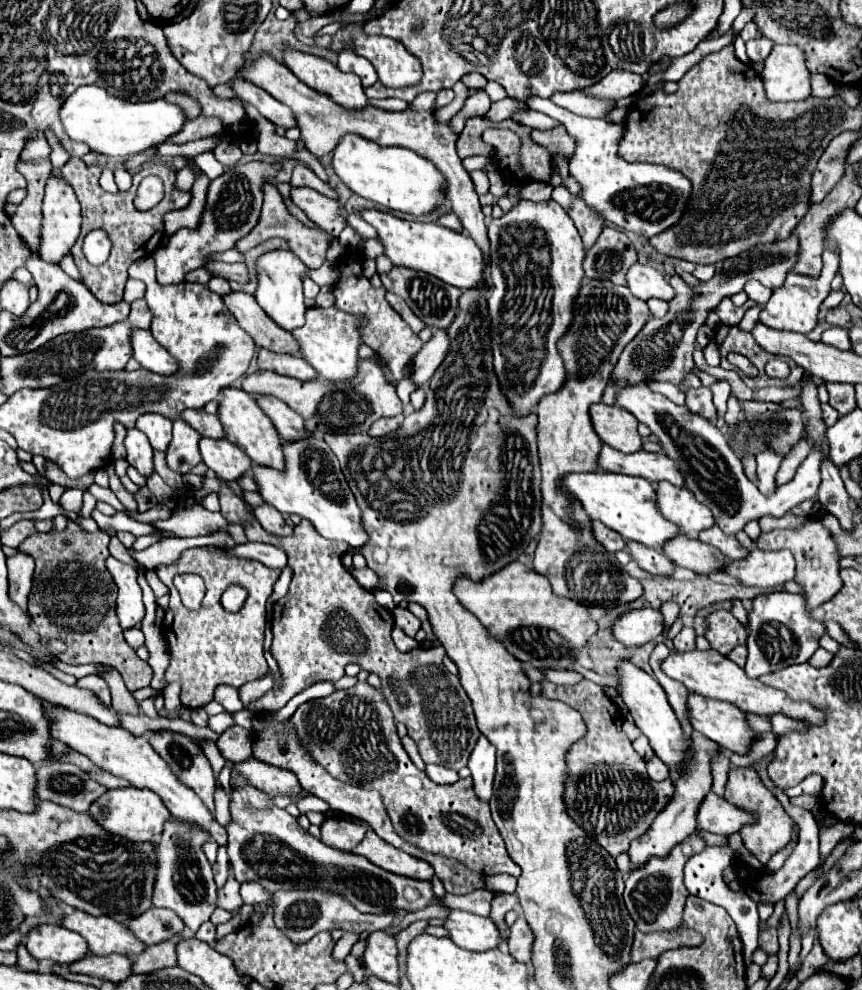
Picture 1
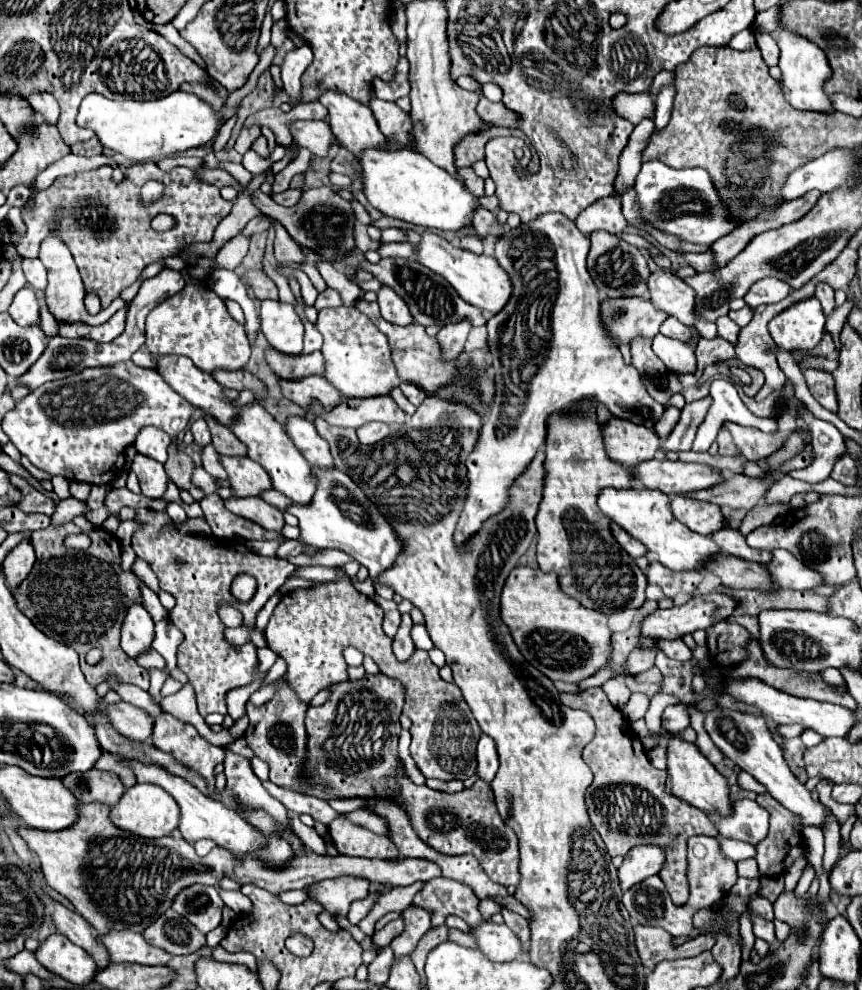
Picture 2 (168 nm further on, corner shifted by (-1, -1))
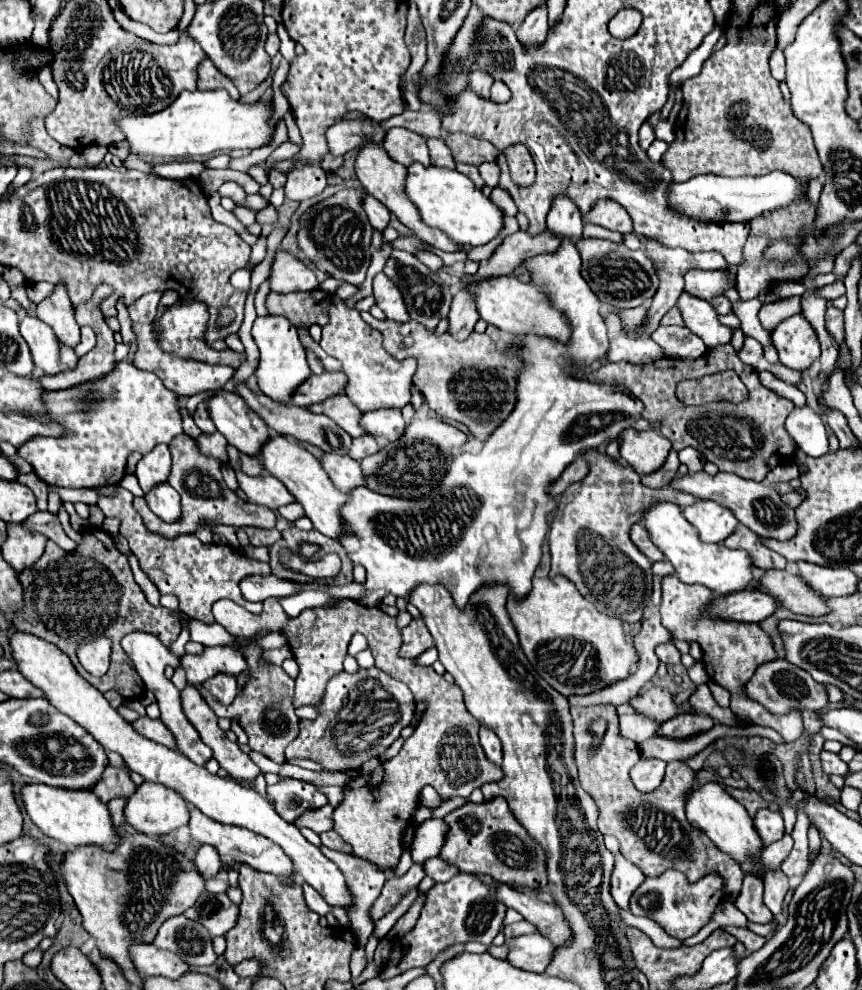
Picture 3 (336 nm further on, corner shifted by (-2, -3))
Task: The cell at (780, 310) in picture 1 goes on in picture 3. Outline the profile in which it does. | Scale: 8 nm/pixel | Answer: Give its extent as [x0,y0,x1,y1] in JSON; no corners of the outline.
[772,315,820,371]

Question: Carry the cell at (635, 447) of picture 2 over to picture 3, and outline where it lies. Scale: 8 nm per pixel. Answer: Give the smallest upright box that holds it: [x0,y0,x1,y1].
[620,429,672,475]

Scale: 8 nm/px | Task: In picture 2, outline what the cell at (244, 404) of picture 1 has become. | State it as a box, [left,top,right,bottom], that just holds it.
[231,401,315,503]

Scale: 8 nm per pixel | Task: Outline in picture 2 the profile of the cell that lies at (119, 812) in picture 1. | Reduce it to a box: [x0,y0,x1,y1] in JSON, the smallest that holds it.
[109,783,179,839]

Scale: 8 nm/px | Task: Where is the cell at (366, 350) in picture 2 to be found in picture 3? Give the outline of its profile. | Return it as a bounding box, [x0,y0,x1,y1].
[320,295,416,411]

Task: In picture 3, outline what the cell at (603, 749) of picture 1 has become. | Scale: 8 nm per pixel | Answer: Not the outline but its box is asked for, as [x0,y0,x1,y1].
[572,705,744,901]

